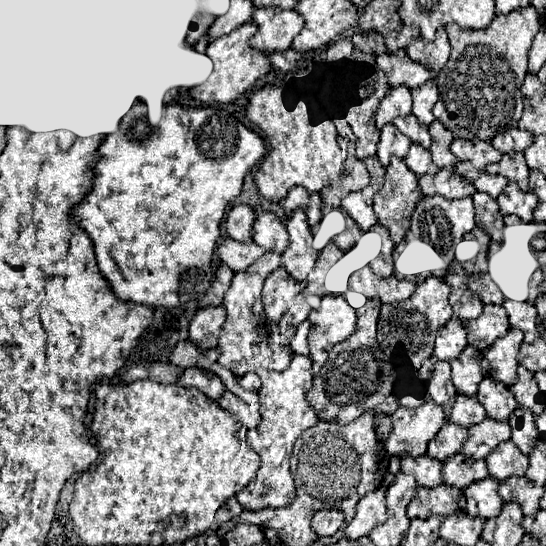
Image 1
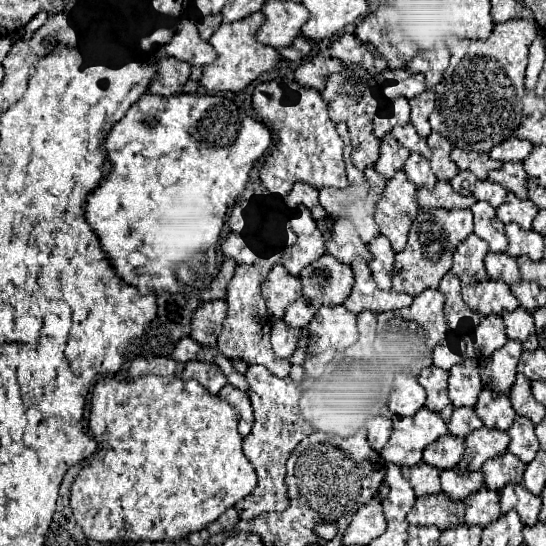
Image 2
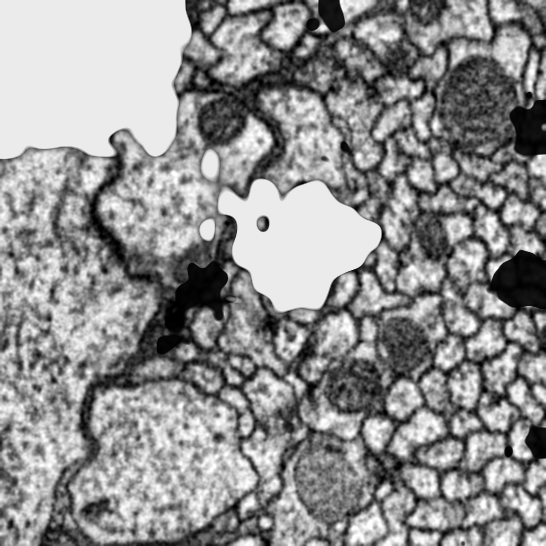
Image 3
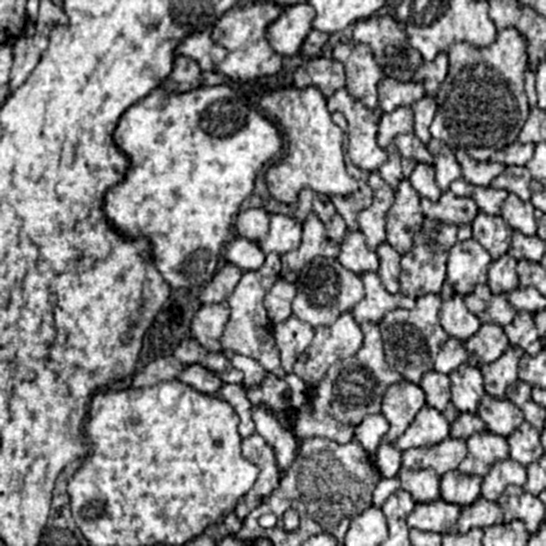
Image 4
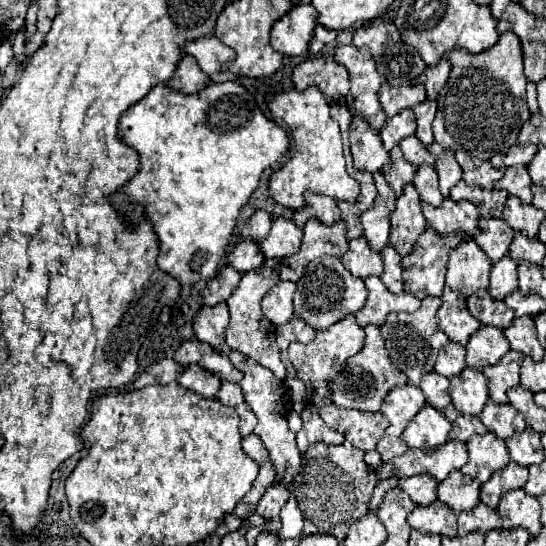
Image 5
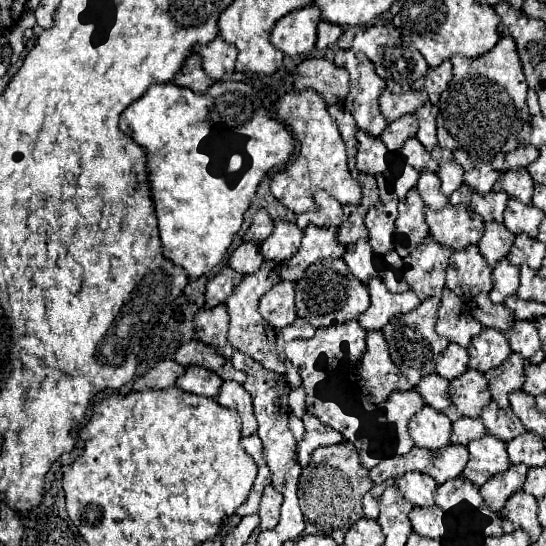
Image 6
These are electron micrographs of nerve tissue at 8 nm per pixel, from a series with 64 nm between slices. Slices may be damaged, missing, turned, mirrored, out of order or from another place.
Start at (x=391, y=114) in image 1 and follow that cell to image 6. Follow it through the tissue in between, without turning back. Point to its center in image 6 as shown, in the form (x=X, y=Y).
(x=397, y=134)

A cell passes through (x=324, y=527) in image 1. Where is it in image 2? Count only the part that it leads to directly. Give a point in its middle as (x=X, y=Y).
(x=327, y=532)

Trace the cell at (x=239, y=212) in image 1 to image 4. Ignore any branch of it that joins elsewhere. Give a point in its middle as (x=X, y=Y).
(x=253, y=224)

